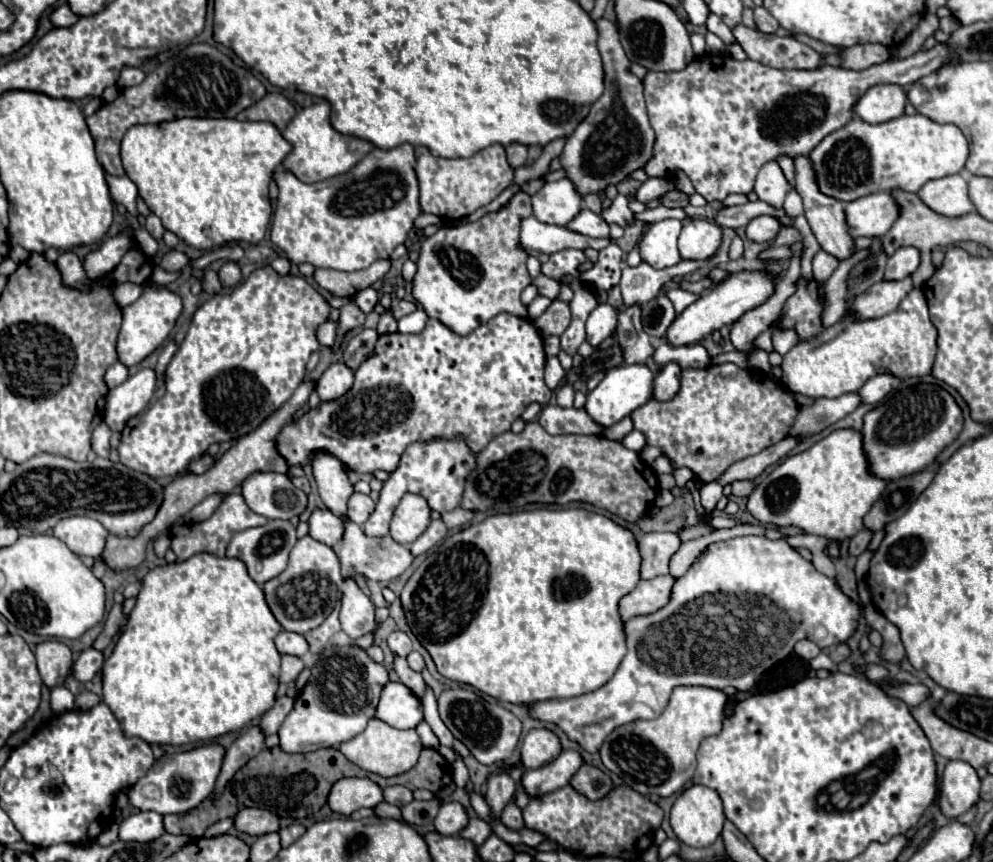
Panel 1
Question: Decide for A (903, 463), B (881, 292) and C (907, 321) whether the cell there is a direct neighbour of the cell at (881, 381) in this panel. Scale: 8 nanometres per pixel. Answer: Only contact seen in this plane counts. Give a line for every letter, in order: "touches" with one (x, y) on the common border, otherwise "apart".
A: touches (888, 394)
B: apart
C: touches (878, 374)

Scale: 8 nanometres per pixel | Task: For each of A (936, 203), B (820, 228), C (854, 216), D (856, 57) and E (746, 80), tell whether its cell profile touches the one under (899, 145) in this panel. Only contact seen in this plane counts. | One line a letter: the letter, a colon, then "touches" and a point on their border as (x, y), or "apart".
A: touches (932, 180)
B: touches (817, 184)
C: touches (867, 194)
D: apart
E: touches (829, 133)

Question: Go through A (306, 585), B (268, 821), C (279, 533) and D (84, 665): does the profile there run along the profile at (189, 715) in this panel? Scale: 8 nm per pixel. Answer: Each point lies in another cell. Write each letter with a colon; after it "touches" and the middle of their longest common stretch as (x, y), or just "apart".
A: touches (271, 610)
B: apart
C: touches (246, 567)
D: touches (101, 666)

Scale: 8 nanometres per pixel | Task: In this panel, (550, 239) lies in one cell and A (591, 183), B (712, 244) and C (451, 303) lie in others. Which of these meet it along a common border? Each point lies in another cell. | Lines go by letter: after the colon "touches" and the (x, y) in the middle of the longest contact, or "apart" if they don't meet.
A: apart
B: apart
C: touches (519, 235)

